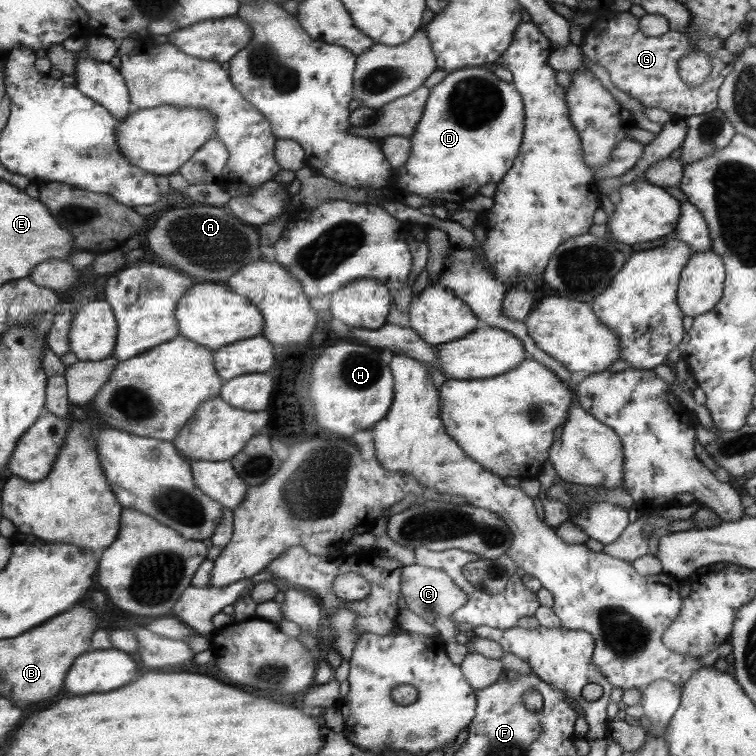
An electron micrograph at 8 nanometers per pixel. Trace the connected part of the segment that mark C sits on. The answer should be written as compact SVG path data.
M418 564L404 568L401 575L401 593L406 601L407 610L414 612L428 625L438 630L442 640L447 642L447 651L452 657L452 662L461 666L468 654L468 649L460 646L458 641L456 642L456 632L459 629L451 616L456 613L456 610L463 609L467 605L467 593L462 588L456 586L451 576L446 575L442 570L418 566Z

